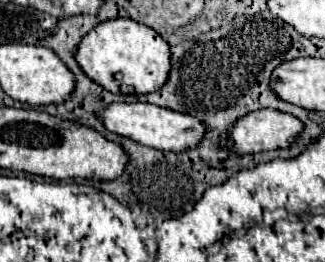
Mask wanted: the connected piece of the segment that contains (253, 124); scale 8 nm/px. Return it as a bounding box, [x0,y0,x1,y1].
[229,110,305,154]

